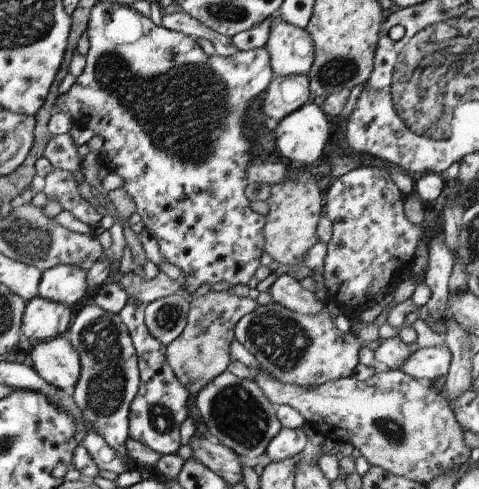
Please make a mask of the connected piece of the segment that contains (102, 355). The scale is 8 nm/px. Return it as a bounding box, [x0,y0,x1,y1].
[65,303,140,470]

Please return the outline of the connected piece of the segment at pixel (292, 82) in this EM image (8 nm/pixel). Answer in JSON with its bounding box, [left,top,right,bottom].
[263,75,313,125]

